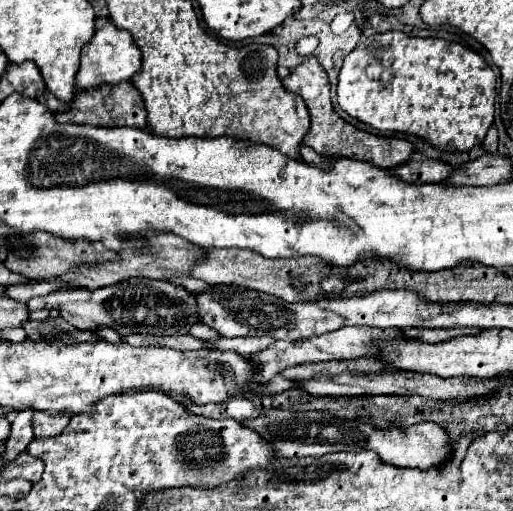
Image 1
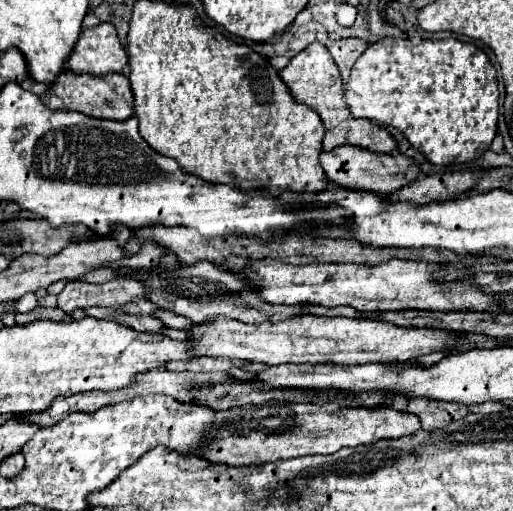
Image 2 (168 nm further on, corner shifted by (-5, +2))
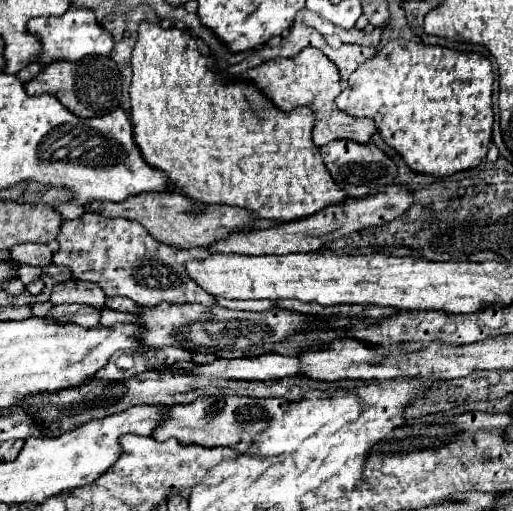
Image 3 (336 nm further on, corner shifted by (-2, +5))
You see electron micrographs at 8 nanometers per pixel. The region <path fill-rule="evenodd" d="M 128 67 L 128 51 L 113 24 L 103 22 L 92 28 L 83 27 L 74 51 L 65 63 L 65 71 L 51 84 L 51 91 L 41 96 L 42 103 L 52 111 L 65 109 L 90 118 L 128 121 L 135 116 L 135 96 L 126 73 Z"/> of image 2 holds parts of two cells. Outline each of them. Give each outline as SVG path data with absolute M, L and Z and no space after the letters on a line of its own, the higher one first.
M103 22L92 28L83 27L74 51L65 63L65 70L73 74L102 76L126 73L128 51L122 45L113 24Z
M62 71L59 79L51 84L51 91L41 96L42 103L52 111L81 112L90 118L128 121L135 116L135 96L127 73L110 73L102 76L73 74Z

